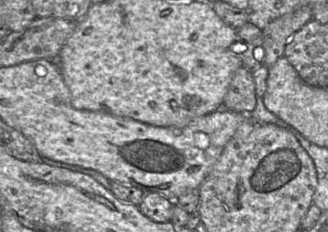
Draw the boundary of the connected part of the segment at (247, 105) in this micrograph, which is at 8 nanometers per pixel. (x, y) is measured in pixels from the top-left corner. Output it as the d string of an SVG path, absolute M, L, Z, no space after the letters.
M238 68L223 101L224 108L241 114L250 114L256 106L255 82L252 71Z

